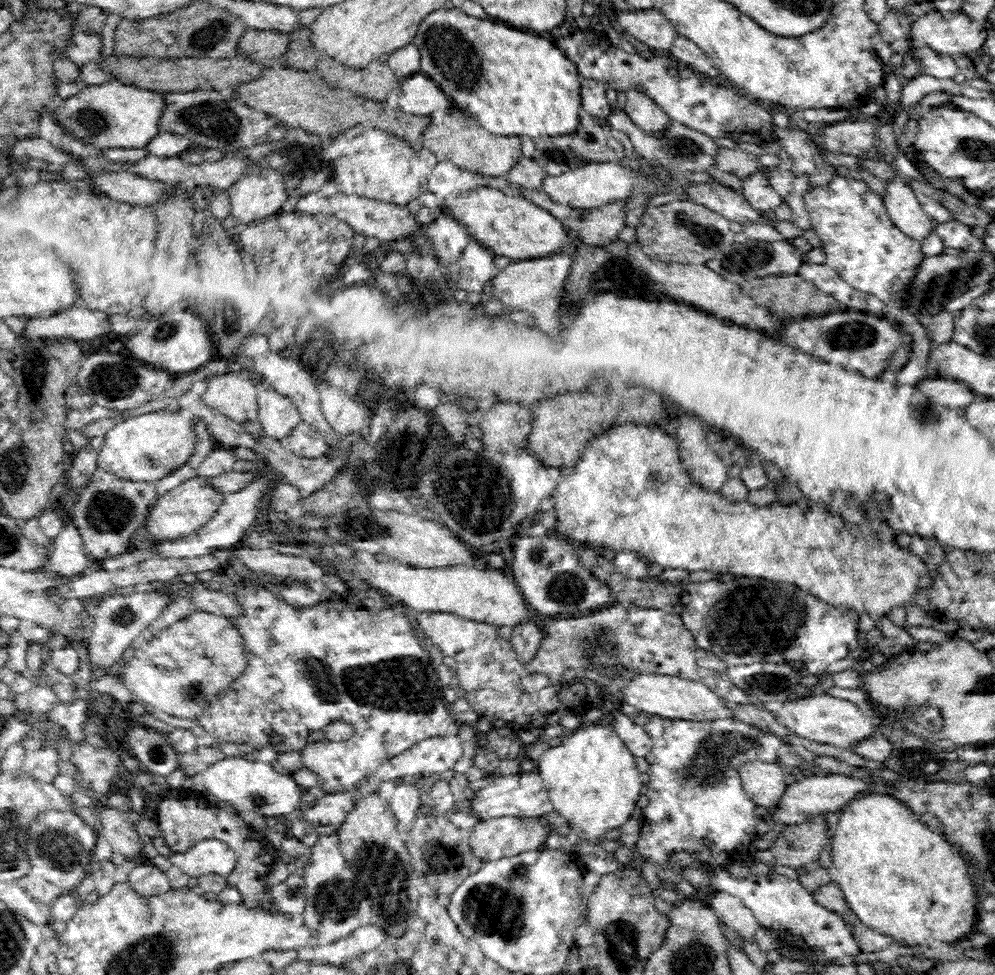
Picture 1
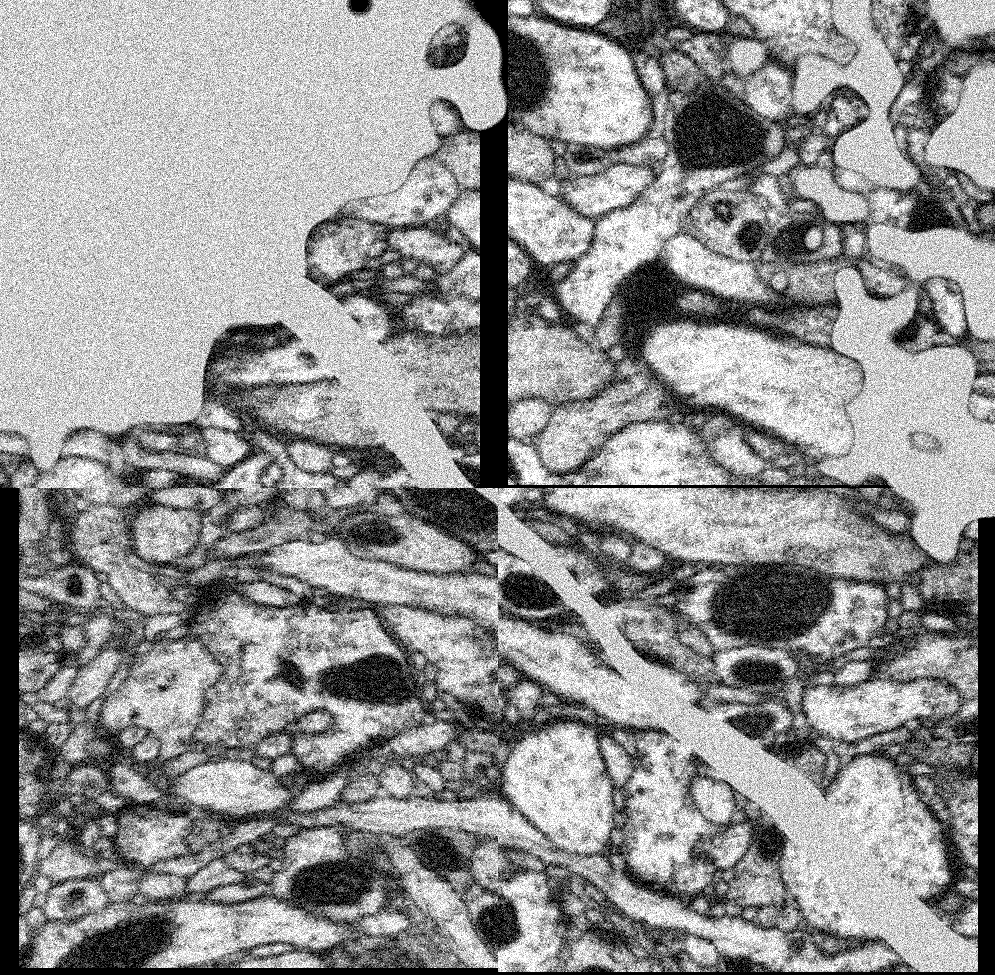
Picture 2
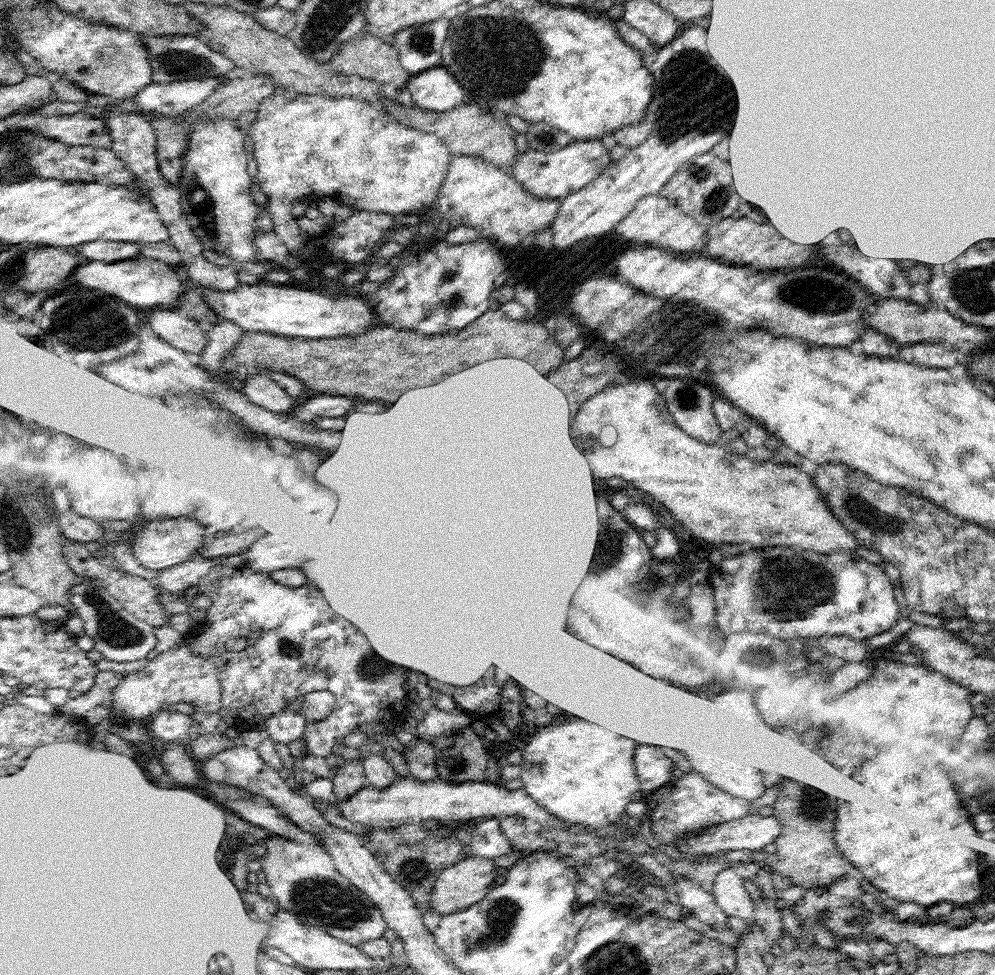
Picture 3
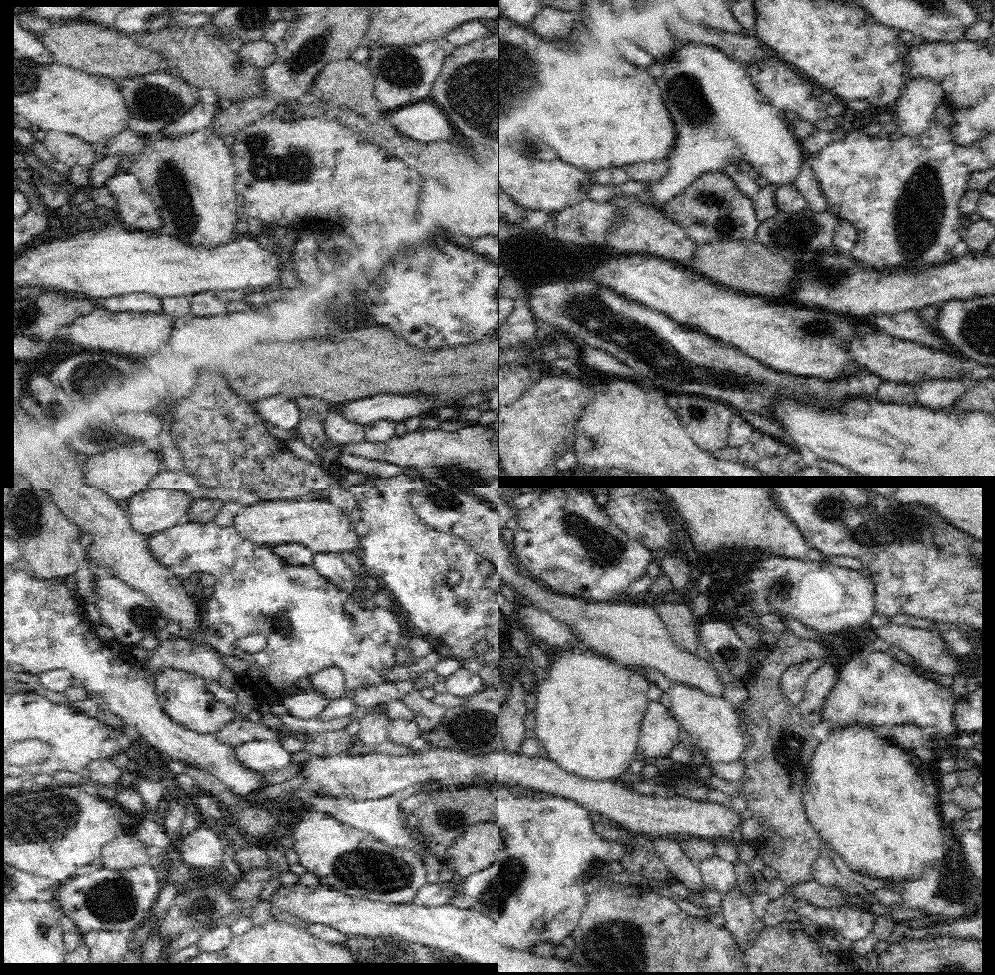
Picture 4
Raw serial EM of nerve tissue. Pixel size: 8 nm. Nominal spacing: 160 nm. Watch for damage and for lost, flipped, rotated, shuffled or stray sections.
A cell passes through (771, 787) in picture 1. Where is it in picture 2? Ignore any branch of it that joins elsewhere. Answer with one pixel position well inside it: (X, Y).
(716, 798)

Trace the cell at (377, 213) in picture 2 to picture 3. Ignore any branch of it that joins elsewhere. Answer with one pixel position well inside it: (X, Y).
(321, 143)

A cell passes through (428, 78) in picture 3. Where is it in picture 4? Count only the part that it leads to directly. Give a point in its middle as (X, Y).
(423, 122)

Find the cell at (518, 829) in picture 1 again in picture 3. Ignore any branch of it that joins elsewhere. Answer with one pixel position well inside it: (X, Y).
(457, 889)

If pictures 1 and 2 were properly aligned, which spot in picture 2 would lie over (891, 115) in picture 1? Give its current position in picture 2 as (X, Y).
(916, 75)

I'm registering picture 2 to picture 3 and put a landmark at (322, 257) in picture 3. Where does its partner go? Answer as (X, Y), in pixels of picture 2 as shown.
(313, 268)

